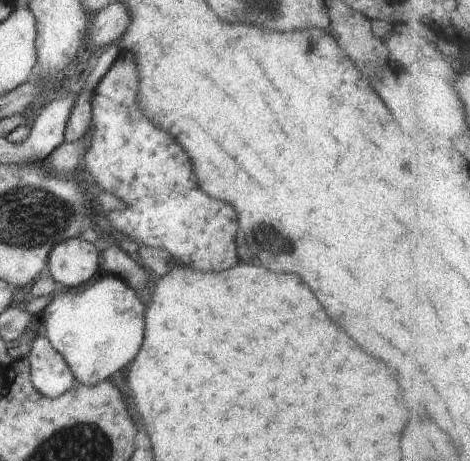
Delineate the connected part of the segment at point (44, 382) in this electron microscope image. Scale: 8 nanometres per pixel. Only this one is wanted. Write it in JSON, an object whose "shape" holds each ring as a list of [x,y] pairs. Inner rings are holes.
{"shape":[[[43,334],[35,336],[26,359],[30,365],[33,387],[45,397],[57,399],[74,386],[75,379],[65,359]]]}

